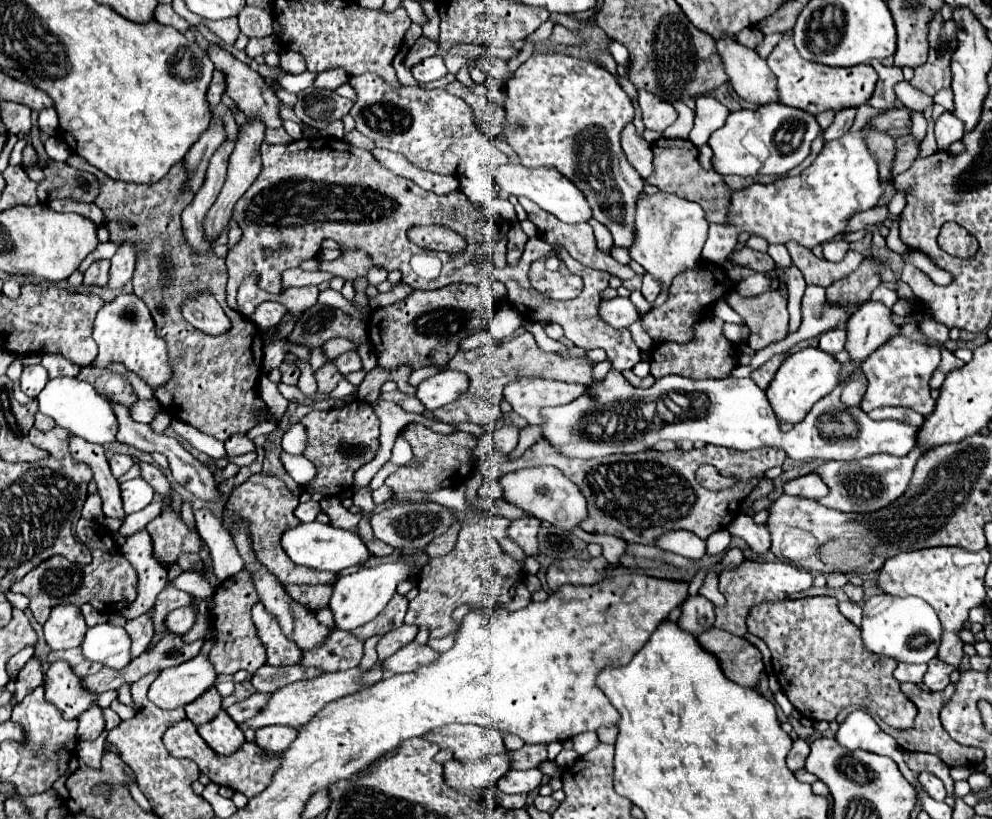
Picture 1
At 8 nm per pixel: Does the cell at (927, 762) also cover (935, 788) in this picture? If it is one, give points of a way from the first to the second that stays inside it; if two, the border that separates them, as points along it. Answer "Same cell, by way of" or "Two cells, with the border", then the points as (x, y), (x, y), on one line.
Two cells, with the border (918, 776), (924, 772), (929, 772), (935, 774), (936, 776), (939, 776), (944, 781), (947, 796)

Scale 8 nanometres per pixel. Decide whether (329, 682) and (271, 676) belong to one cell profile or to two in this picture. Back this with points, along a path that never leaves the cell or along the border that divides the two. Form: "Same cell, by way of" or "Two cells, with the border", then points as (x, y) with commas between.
Two cells, with the border (270, 694), (277, 689), (283, 688), (285, 685), (314, 679), (321, 676), (324, 672)

